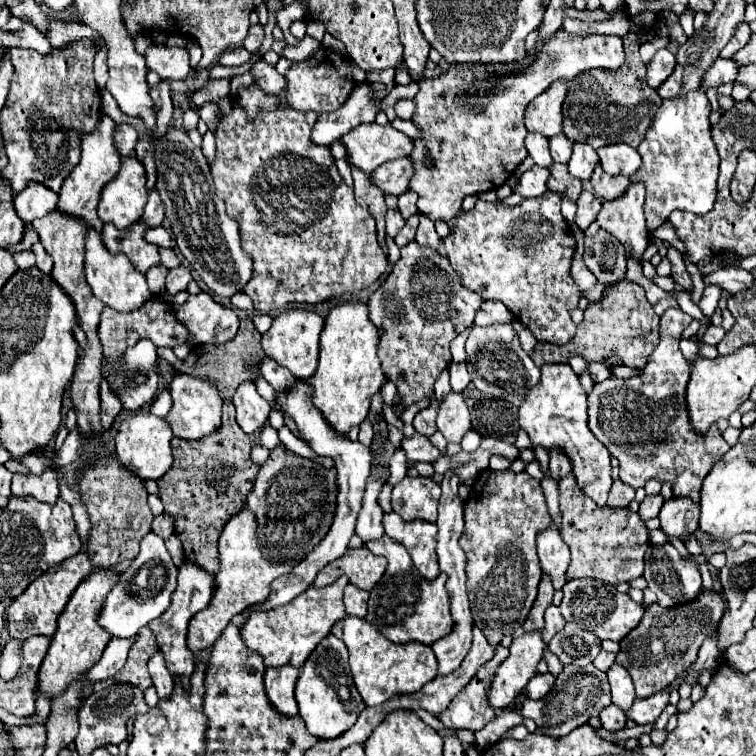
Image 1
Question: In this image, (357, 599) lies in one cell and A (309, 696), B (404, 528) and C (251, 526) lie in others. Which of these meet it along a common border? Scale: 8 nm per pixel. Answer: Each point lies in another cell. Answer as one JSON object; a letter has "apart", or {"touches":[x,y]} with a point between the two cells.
{"A":"apart","B":"apart","C":"apart"}

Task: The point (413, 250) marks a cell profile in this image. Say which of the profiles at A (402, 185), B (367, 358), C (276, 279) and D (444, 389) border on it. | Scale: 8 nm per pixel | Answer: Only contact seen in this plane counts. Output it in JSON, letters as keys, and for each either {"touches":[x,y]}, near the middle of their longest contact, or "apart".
{"A":"apart","B":{"touches":[379,339]},"C":{"touches":[385,274]},"D":{"touches":[437,380]}}

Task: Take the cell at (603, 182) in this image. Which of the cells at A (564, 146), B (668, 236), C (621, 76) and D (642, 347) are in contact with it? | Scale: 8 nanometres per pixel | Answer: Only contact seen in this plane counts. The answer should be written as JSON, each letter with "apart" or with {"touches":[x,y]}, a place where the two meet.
{"A":"apart","B":"apart","C":"apart","D":"apart"}

